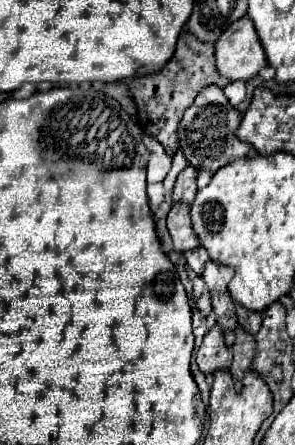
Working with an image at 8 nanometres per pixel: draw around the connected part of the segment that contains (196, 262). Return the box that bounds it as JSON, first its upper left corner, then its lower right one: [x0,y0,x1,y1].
[184,248,210,274]

